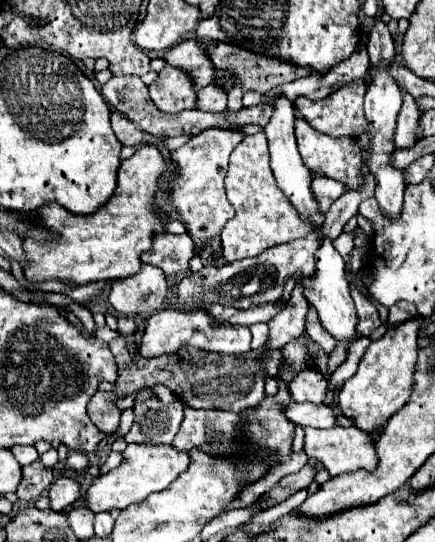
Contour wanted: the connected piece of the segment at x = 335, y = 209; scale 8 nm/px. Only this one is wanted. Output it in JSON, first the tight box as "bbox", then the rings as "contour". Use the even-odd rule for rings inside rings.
{"bbox":[322,174,374,240],"contour":[[[366,174],[364,176],[364,184],[358,188],[358,190],[346,190],[334,204],[332,204],[332,210],[326,212],[326,220],[324,220],[324,226],[322,226],[322,232],[330,238],[330,240],[336,240],[342,230],[344,230],[344,224],[358,214],[358,206],[364,198],[372,198],[374,196],[374,176],[372,174]]]}

